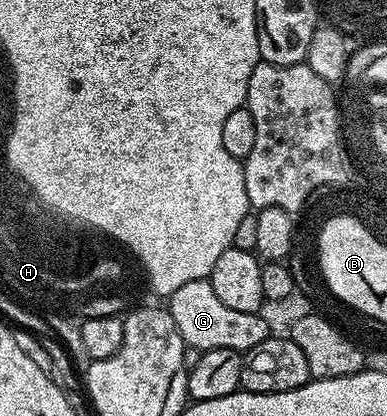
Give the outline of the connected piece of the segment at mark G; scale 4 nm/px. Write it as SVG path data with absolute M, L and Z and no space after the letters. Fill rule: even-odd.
M208 278L178 286L178 290L167 297L166 307L174 318L174 326L178 326L178 334L182 334L185 345L200 349L203 353L215 348L225 348L243 354L270 335L270 328L260 312L243 312L225 306L218 294L214 294L214 286Z

